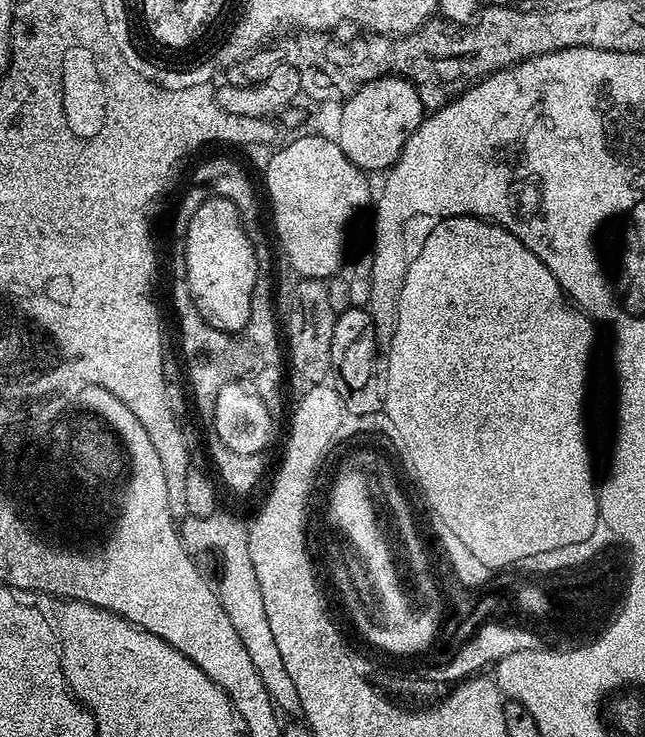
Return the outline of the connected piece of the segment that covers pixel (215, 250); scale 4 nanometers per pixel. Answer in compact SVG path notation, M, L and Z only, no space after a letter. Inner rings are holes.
M209 195L195 211L185 236L186 278L198 313L220 332L239 334L244 331L252 309L258 262L255 250L240 221L239 210L224 197Z

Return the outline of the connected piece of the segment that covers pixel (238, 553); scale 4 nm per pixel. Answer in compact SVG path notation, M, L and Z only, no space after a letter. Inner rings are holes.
M217 510L211 516L188 518L179 525L180 539L189 549L204 552L209 548L220 563L220 584L218 595L222 602L222 610L226 610L226 618L230 618L230 626L238 630L238 638L242 638L242 646L246 646L246 654L250 654L262 683L270 694L273 704L281 713L296 712L300 707L298 690L294 690L294 682L290 674L286 674L286 666L282 662L282 654L278 654L278 646L274 643L274 633L270 630L270 622L266 622L266 606L262 606L262 590L258 590L258 574L254 574L254 562L250 562L250 542L245 521L235 520L227 516L223 510Z

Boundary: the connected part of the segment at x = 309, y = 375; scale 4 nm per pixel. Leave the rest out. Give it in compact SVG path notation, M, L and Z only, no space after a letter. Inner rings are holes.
M323 280L295 281L297 284L288 292L288 301L282 308L282 336L286 341L286 360L309 385L323 384L329 379L332 367L330 366L330 342L337 339L336 320L338 314L330 306L327 286Z

